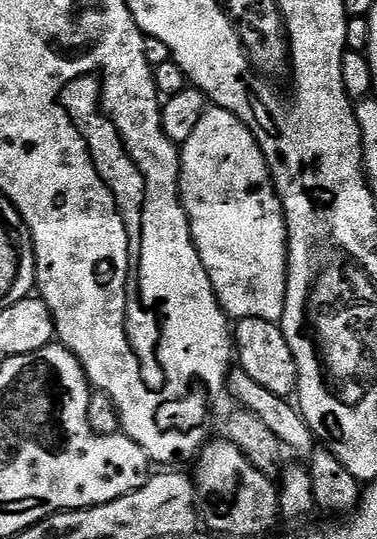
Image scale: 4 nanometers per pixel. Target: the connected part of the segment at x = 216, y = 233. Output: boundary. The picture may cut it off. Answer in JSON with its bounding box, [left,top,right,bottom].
[179,106,287,324]

